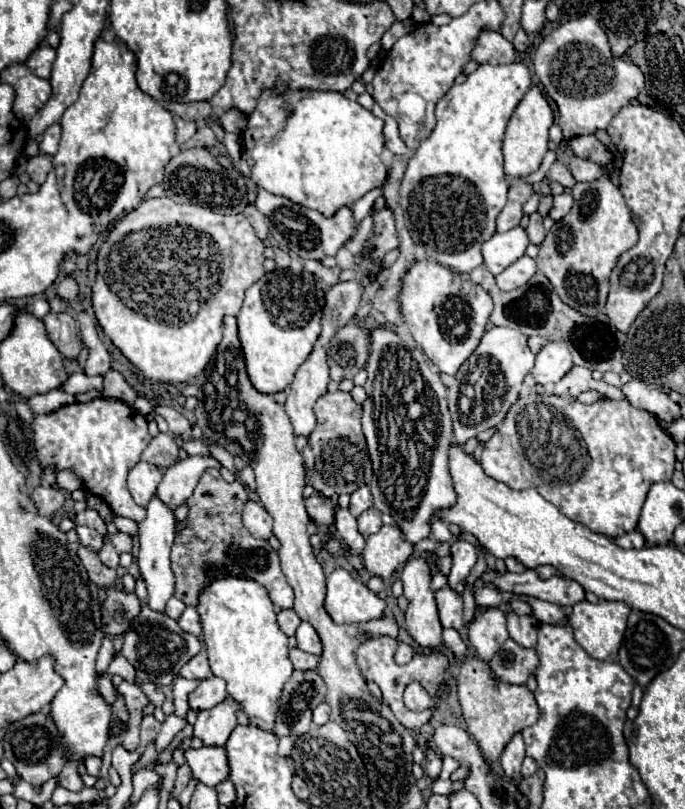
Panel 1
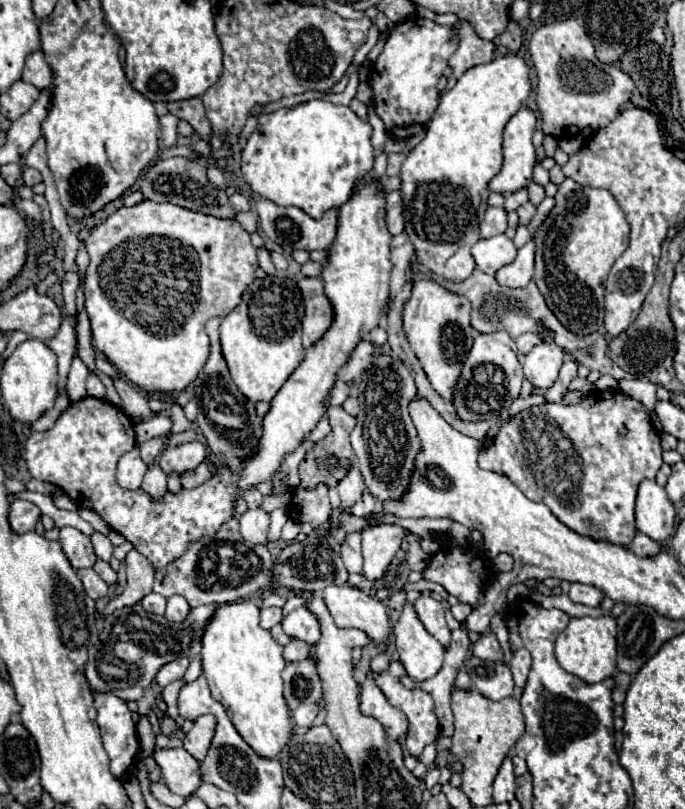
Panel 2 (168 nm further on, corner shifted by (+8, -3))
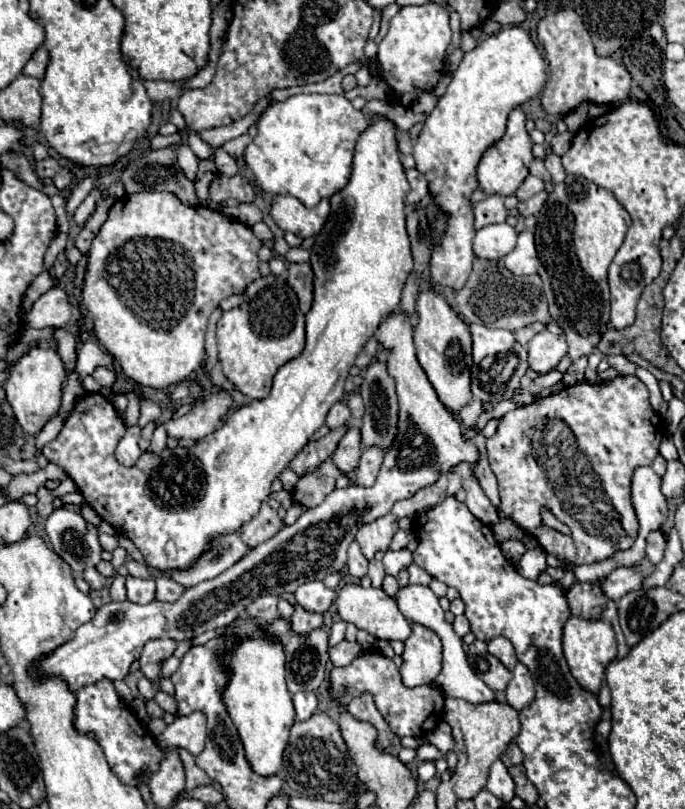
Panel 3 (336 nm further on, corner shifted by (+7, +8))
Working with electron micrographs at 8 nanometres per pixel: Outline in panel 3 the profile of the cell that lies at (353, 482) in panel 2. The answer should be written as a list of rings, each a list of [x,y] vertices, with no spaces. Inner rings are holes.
[[[353,426],[339,442],[331,460],[339,468],[341,474],[349,476],[351,472],[355,472],[355,464],[359,464],[359,452],[363,452],[361,436],[359,436],[359,428]]]

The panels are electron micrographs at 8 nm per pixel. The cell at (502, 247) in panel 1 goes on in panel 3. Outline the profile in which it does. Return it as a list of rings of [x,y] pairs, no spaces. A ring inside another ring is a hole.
[[[507,222],[503,224],[491,224],[487,228],[477,230],[473,240],[473,250],[477,258],[485,260],[497,260],[507,256],[517,242],[517,232]]]

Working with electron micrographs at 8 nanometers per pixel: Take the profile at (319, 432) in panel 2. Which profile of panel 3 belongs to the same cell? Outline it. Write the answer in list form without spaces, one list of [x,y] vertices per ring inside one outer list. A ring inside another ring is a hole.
[[[337,402],[337,404],[333,404],[331,410],[329,410],[329,414],[327,414],[327,418],[325,418],[325,426],[329,426],[329,428],[339,428],[339,426],[343,426],[343,424],[349,422],[349,416],[351,416],[351,412],[349,412],[347,404]]]

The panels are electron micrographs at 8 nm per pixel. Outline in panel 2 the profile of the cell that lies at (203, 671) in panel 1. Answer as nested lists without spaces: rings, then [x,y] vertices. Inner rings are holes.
[[[186,657],[174,659],[174,661],[170,661],[170,663],[166,663],[166,665],[162,665],[162,667],[158,669],[154,681],[156,681],[160,687],[166,687],[170,681],[180,679],[180,677],[184,675],[186,667],[188,667],[188,659],[186,659]]]

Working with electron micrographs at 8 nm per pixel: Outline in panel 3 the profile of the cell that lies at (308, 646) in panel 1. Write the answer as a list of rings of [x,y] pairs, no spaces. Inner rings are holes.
[[[307,582],[295,592],[295,606],[307,608],[307,612],[327,612],[335,600],[335,592],[329,590],[323,582]]]

